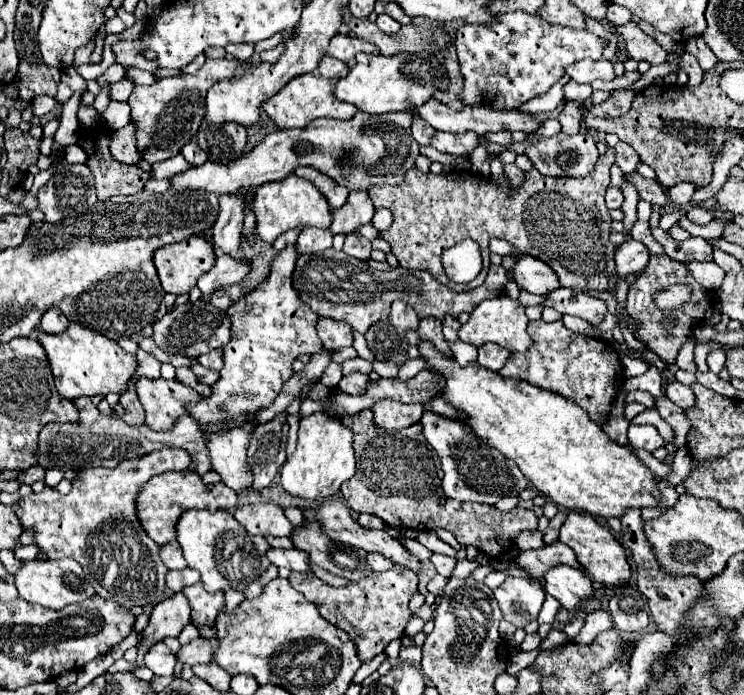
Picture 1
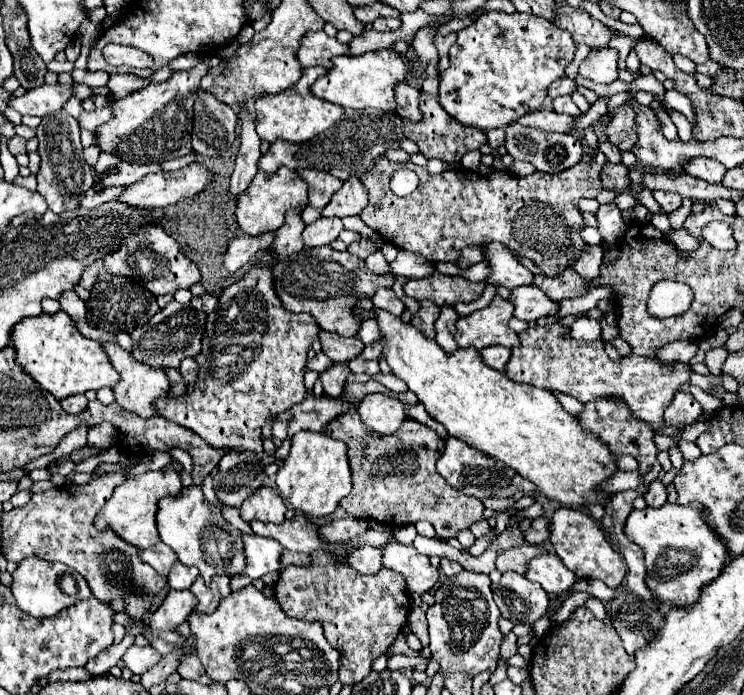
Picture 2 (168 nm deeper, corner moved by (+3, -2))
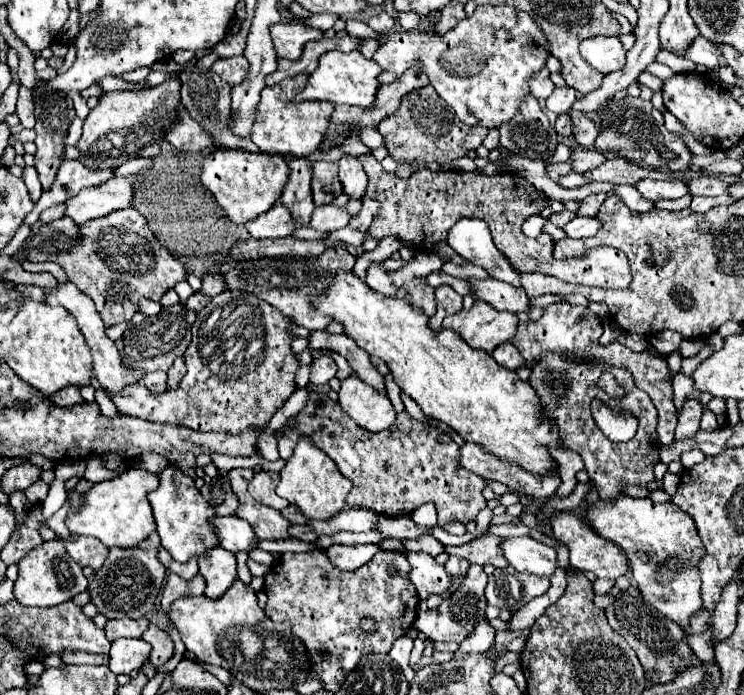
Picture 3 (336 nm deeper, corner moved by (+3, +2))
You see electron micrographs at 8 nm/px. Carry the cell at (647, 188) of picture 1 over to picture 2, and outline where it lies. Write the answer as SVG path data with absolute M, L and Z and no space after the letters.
M605 164L603 172L601 172L601 180L603 180L603 188L607 190L619 190L625 192L631 186L629 180L629 168L623 164Z

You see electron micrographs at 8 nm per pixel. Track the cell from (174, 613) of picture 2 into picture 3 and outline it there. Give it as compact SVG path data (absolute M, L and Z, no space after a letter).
M167 572L167 582L165 582L163 594L161 594L161 606L163 606L165 612L169 612L171 604L177 598L197 596L197 594L203 594L203 592L205 592L205 580L203 580L201 574L197 574L193 580L183 580L181 576Z

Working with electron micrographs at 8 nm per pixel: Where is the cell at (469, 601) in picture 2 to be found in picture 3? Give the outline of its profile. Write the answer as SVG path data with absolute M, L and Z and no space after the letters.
M471 566L469 572L467 572L465 582L461 584L461 588L455 590L453 594L449 594L437 610L429 610L429 612L419 612L417 614L415 628L419 632L423 632L429 640L463 642L463 638L473 630L475 622L485 616L485 606L487 606L487 600L483 596L485 584L487 584L487 574L483 572L483 568L481 566Z

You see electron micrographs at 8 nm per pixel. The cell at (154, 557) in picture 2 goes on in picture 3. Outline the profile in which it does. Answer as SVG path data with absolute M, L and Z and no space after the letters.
M153 532L135 548L109 548L105 564L93 572L93 578L87 584L91 604L97 606L99 614L105 618L143 618L153 610L167 572L157 560L159 544L159 536Z

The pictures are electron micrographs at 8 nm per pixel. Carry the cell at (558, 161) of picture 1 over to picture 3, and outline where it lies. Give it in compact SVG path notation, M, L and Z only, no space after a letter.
M527 94L517 114L503 122L497 130L501 134L503 148L531 160L549 158L557 146L557 134L549 126L547 116L539 108L539 102L533 94Z

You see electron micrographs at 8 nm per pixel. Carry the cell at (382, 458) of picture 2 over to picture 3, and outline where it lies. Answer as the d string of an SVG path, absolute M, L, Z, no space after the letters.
M309 392L307 406L291 418L285 428L285 436L279 438L281 458L289 458L295 442L307 436L323 450L337 468L353 482L347 496L349 506L359 506L385 516L411 514L421 504L435 504L439 526L451 522L469 524L477 512L485 508L481 494L485 480L465 470L459 464L459 446L449 434L435 426L413 420L407 412L397 416L397 424L383 432L369 432L357 426L339 406L323 392Z

